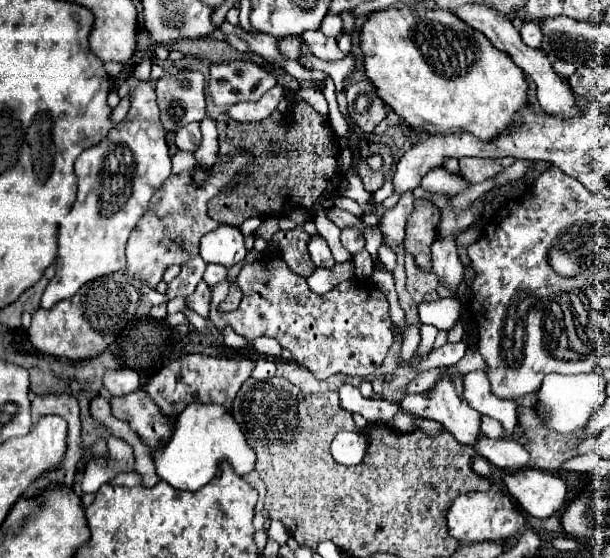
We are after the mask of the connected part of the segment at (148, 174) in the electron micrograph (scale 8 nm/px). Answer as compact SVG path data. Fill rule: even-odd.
M139 84L131 90L131 96L133 102L125 120L103 142L85 150L75 160L79 192L71 212L59 224L55 278L43 292L43 308L71 298L93 278L125 270L125 244L139 218L147 212L155 190L171 176L171 154L165 142L165 128L159 120L155 92L149 84Z

